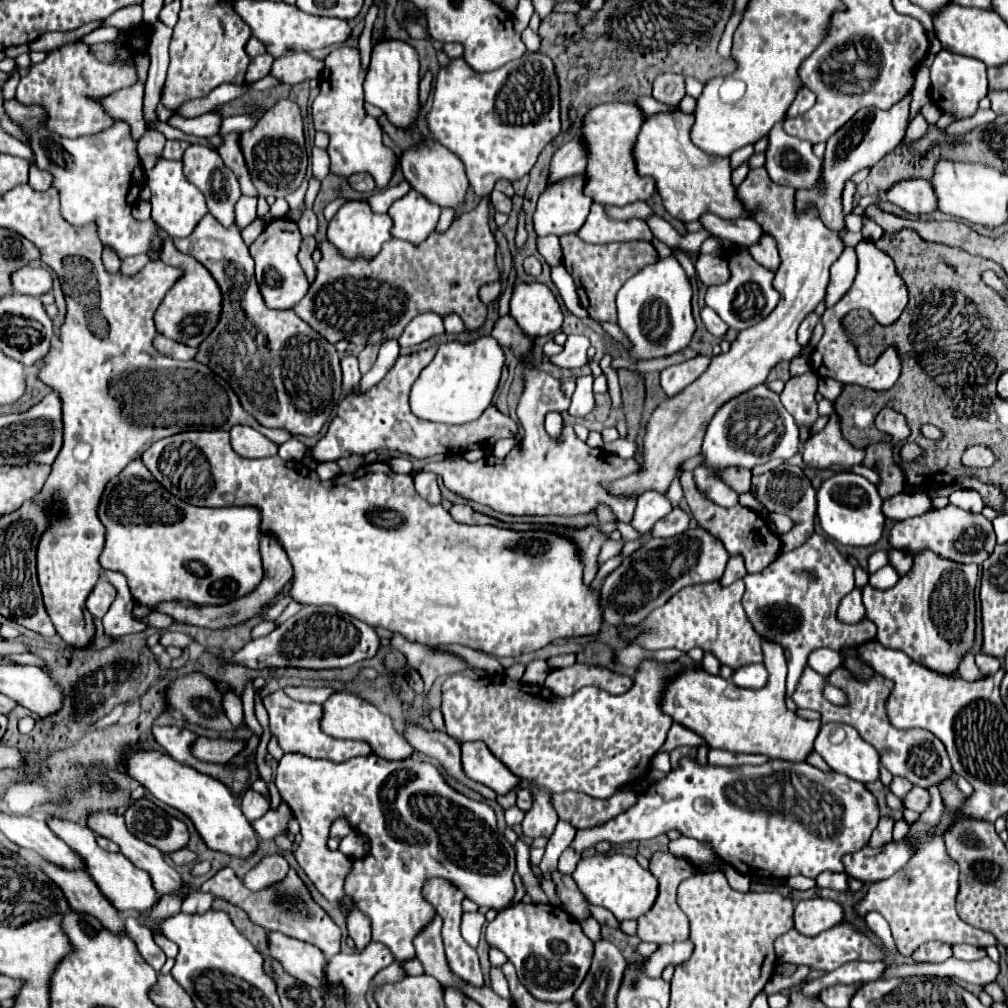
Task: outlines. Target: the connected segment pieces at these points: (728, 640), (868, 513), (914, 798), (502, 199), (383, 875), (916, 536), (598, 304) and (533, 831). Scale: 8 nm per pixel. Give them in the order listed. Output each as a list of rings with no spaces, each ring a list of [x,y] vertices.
[[[736,581],[730,587],[720,587],[720,583],[690,585],[678,591],[666,605],[652,611],[652,615],[640,623],[646,633],[640,635],[634,643],[646,649],[666,649],[674,647],[680,651],[690,651],[700,647],[702,651],[714,653],[720,663],[738,669],[748,663],[762,663],[762,645],[760,637],[752,629],[746,613],[742,609],[744,581]]]
[[[838,473],[830,479],[822,481],[818,493],[818,519],[824,533],[842,543],[854,547],[868,547],[874,545],[884,531],[884,513],[882,513],[882,499],[878,489],[864,477],[854,473]]]
[[[912,787],[912,791],[906,793],[906,799],[902,799],[902,805],[916,813],[922,813],[928,807],[928,803],[930,803],[928,791],[922,787]]]
[[[492,191],[490,199],[492,199],[492,205],[494,205],[496,211],[506,213],[506,215],[510,213],[510,209],[512,209],[512,201],[510,201],[510,197],[506,197],[506,195],[500,193],[500,191]]]
[[[286,753],[278,763],[276,787],[298,817],[300,827],[330,827],[338,817],[362,821],[362,811],[374,811],[374,819],[366,819],[370,827],[366,823],[352,827],[370,839],[368,855],[352,861],[352,873],[350,859],[340,851],[330,851],[326,845],[330,829],[310,829],[306,833],[306,853],[296,849],[294,855],[332,905],[342,907],[354,901],[372,919],[372,941],[384,943],[398,961],[414,957],[412,939],[434,917],[434,907],[422,899],[424,879],[444,877],[462,889],[468,899],[494,911],[512,907],[516,853],[498,831],[492,807],[452,789],[432,763],[416,757],[388,761],[378,755],[334,763]]]
[[[950,503],[944,509],[930,509],[926,515],[898,521],[890,529],[888,541],[892,549],[898,549],[910,555],[918,555],[922,551],[934,551],[936,555],[942,555],[944,559],[950,559],[956,563],[982,565],[984,559],[990,557],[994,551],[996,535],[994,535],[992,523],[982,513],[970,513]]]
[[[562,235],[560,237],[562,247],[562,259],[566,271],[574,277],[576,289],[580,295],[582,307],[588,311],[588,315],[596,321],[612,321],[616,323],[616,293],[618,289],[636,275],[642,267],[652,265],[658,261],[658,253],[652,243],[648,241],[626,241],[626,243],[606,243],[606,245],[594,245],[582,241],[578,235]]]
[[[532,787],[532,791],[534,791],[534,803],[522,821],[522,831],[526,837],[532,837],[532,839],[548,837],[552,835],[558,823],[558,813],[550,803],[552,793],[540,791],[540,787]]]

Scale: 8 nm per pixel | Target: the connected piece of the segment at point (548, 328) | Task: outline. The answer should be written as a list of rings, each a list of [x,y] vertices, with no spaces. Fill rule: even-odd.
[[[542,283],[516,285],[510,299],[510,315],[528,337],[552,335],[562,327],[560,305]]]

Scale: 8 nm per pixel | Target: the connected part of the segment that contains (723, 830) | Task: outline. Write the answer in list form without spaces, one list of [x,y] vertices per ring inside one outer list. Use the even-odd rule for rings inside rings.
[[[682,757],[678,767],[672,769],[664,779],[652,783],[644,793],[638,795],[634,807],[610,819],[606,825],[592,829],[578,829],[572,841],[572,847],[582,853],[588,847],[594,847],[600,841],[608,843],[626,843],[626,841],[642,841],[668,833],[670,829],[680,831],[684,837],[692,837],[696,841],[708,843],[714,855],[732,865],[736,871],[748,877],[764,877],[764,879],[788,879],[794,875],[806,875],[816,879],[822,871],[844,871],[842,857],[854,851],[860,851],[874,827],[878,825],[880,813],[876,805],[876,797],[864,787],[864,783],[846,779],[846,775],[838,775],[834,771],[820,771],[806,761],[792,763],[782,759],[772,759],[764,765],[742,765],[742,767],[714,767],[700,765],[692,757]]]

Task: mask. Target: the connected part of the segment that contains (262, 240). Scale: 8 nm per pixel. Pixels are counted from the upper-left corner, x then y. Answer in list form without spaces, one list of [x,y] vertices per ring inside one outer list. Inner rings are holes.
[[[276,219],[268,223],[262,235],[250,245],[250,255],[256,261],[256,279],[262,291],[262,297],[268,307],[272,309],[292,309],[308,291],[308,279],[296,259],[300,249],[300,233],[294,221]]]

